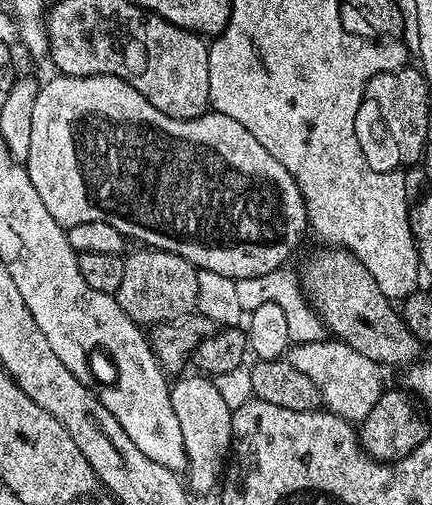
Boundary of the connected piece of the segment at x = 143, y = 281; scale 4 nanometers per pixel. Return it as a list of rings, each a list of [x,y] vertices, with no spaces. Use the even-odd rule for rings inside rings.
[[[136,248],[132,255],[124,258],[126,268],[122,275],[122,284],[118,287],[115,300],[141,328],[151,328],[174,322],[186,314],[193,313],[198,296],[198,276],[196,267],[182,256],[165,250]]]

